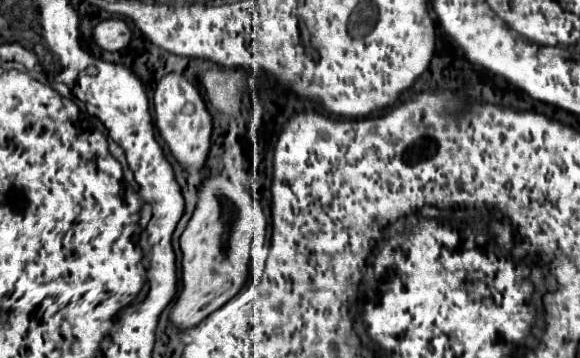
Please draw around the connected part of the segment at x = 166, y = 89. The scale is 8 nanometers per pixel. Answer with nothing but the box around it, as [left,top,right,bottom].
[154,73,212,169]

